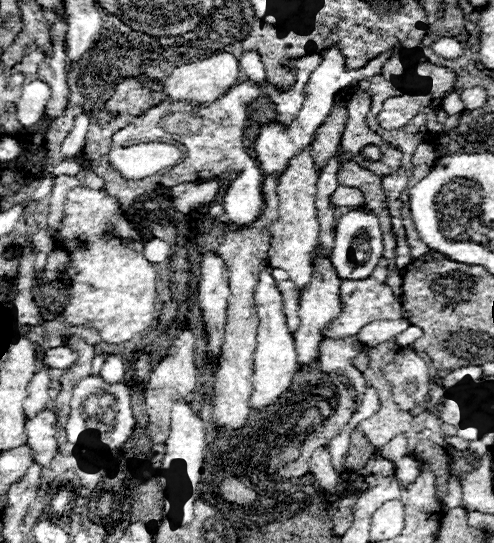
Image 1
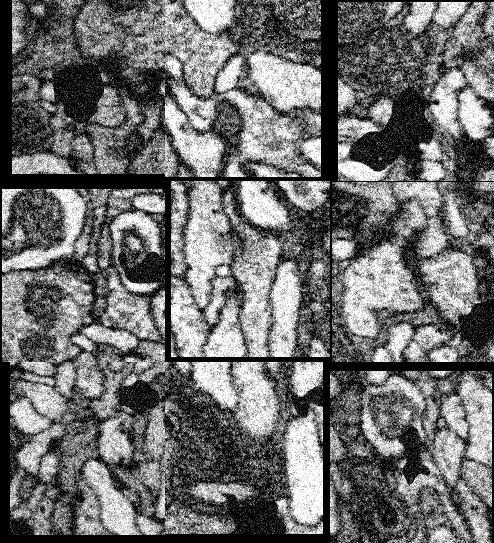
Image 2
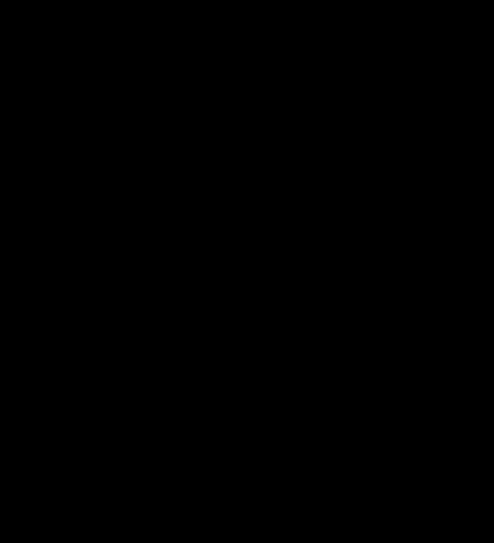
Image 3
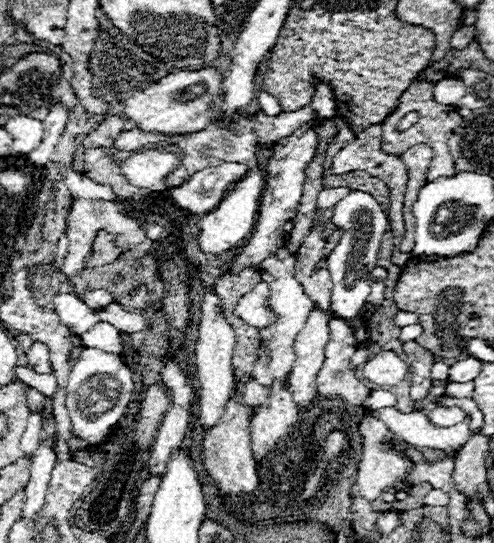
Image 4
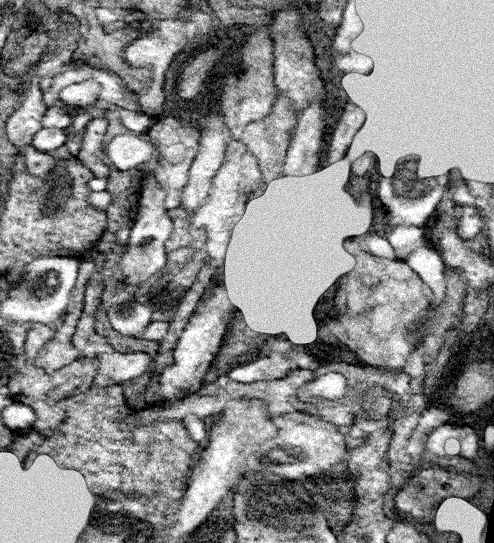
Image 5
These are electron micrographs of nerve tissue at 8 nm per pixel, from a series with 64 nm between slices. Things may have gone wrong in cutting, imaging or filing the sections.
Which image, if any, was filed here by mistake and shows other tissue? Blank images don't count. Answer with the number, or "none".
none

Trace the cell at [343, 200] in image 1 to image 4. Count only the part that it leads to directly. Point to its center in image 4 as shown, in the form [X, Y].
[330, 197]

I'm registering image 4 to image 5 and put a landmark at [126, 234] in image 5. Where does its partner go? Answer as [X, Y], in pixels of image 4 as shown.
[373, 287]

